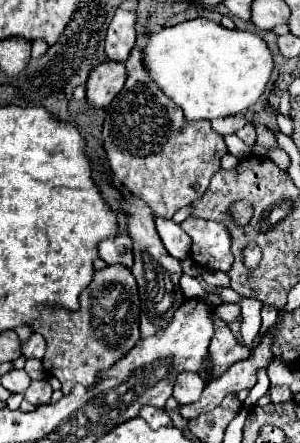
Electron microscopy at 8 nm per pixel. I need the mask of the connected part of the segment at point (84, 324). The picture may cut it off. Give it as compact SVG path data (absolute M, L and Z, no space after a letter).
M120 263L108 265L102 271L94 271L92 283L80 293L80 309L68 311L58 305L38 307L40 317L28 325L42 333L46 339L46 355L42 357L42 367L50 367L62 383L62 393L68 395L70 387L76 383L92 387L96 383L96 371L110 367L120 355L126 355L130 347L140 339L138 315L140 315L140 297L132 271Z

